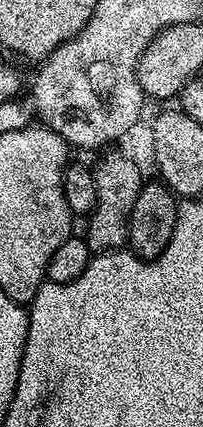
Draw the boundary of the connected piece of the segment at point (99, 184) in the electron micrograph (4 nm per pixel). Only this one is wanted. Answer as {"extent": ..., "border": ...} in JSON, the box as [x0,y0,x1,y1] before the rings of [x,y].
{"extent":[83,149,143,253],"border":[[[109,149],[105,156],[98,161],[93,171],[95,177],[95,193],[97,204],[95,209],[87,217],[89,223],[83,232],[85,243],[93,253],[112,253],[120,251],[129,242],[129,214],[135,205],[135,197],[139,197],[143,186],[141,171],[133,159],[120,155],[117,151]]]}

